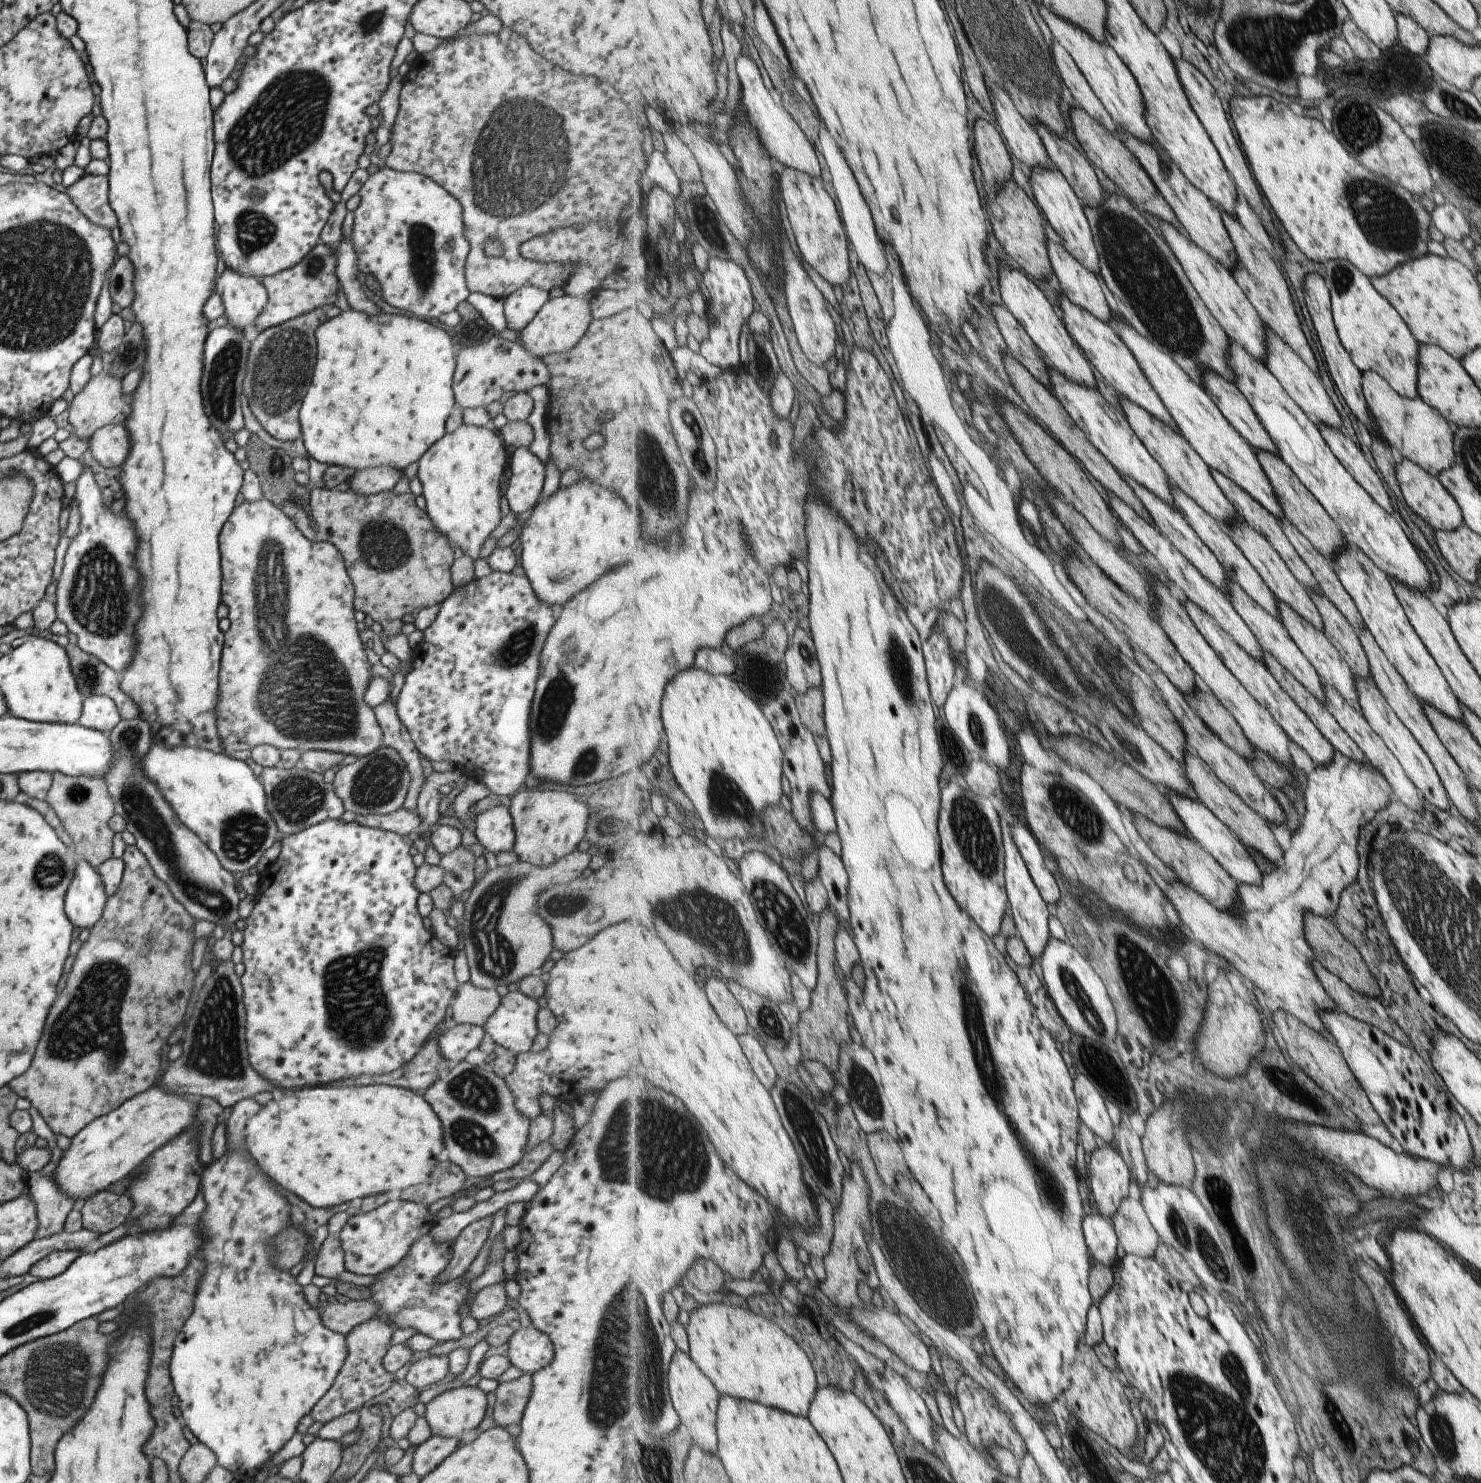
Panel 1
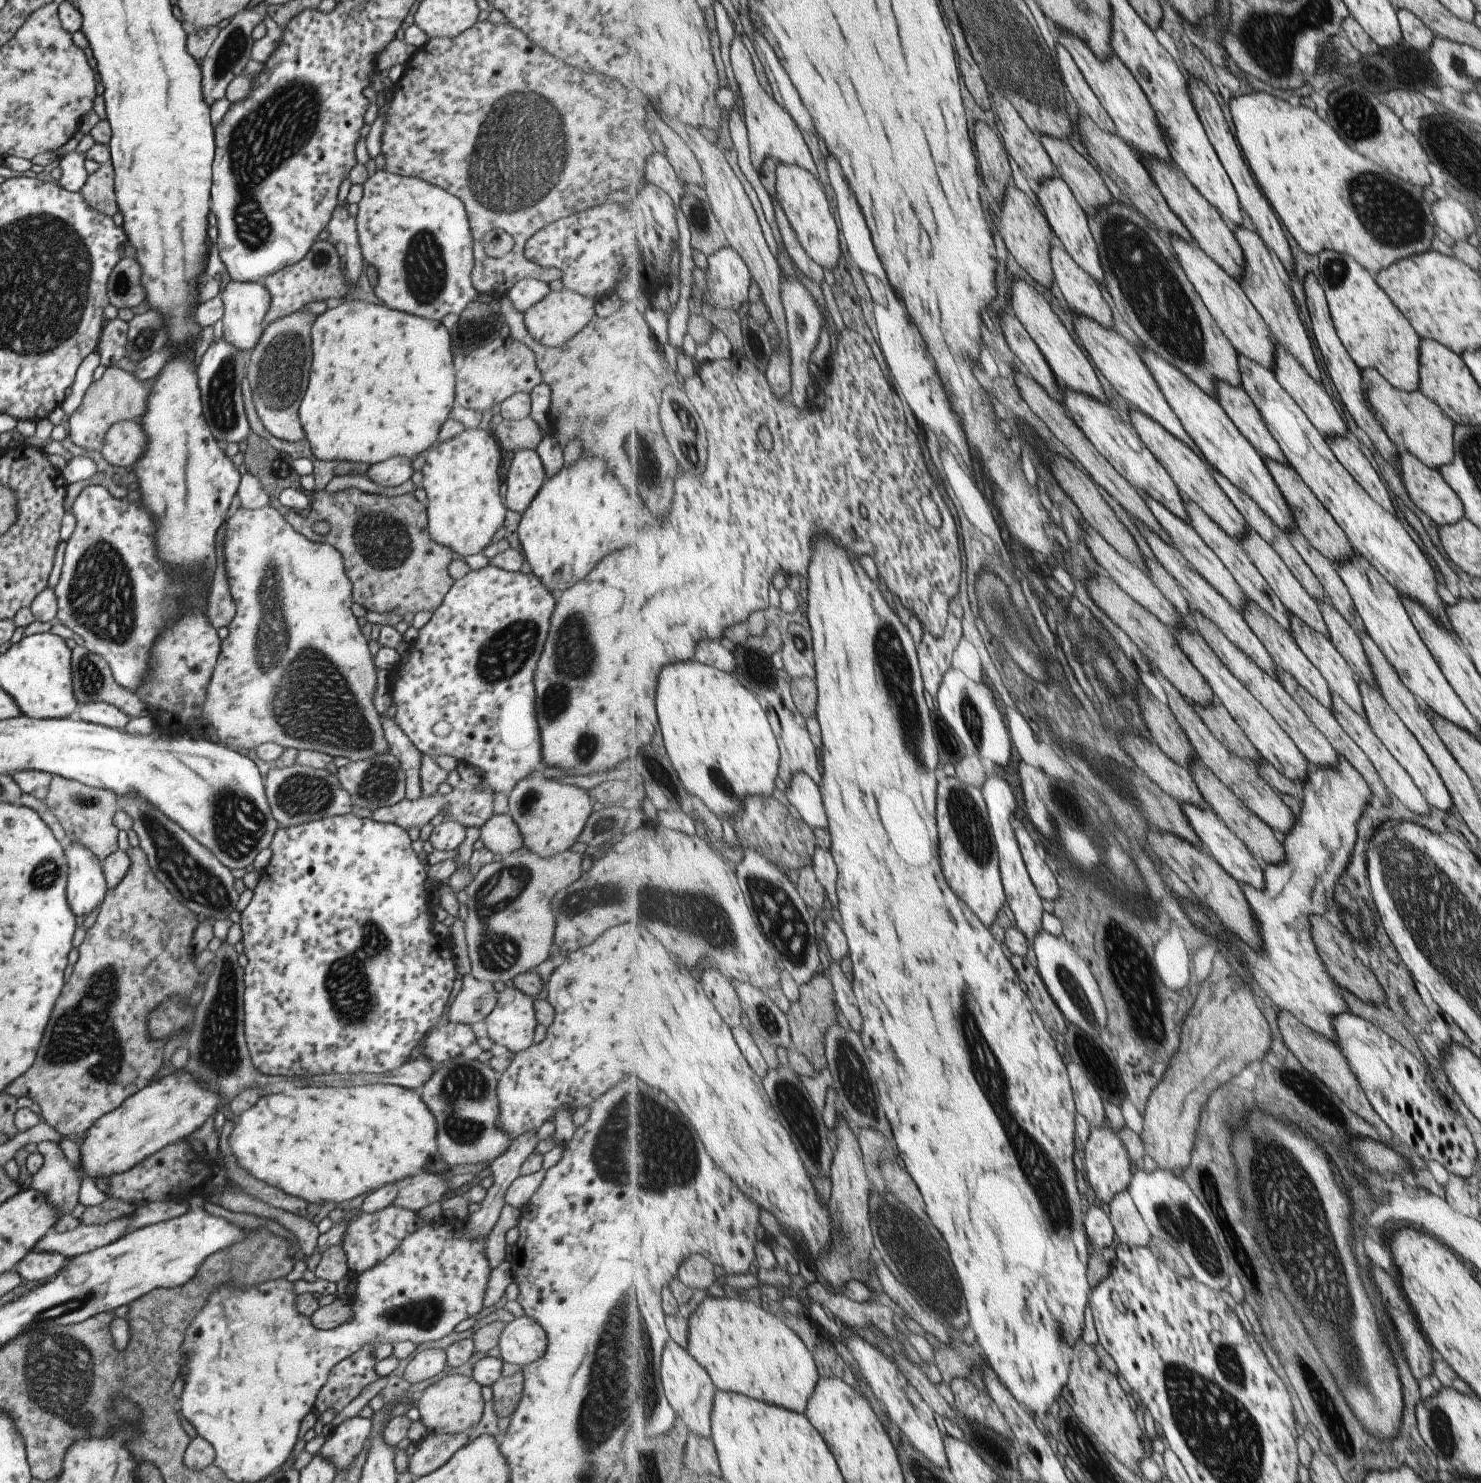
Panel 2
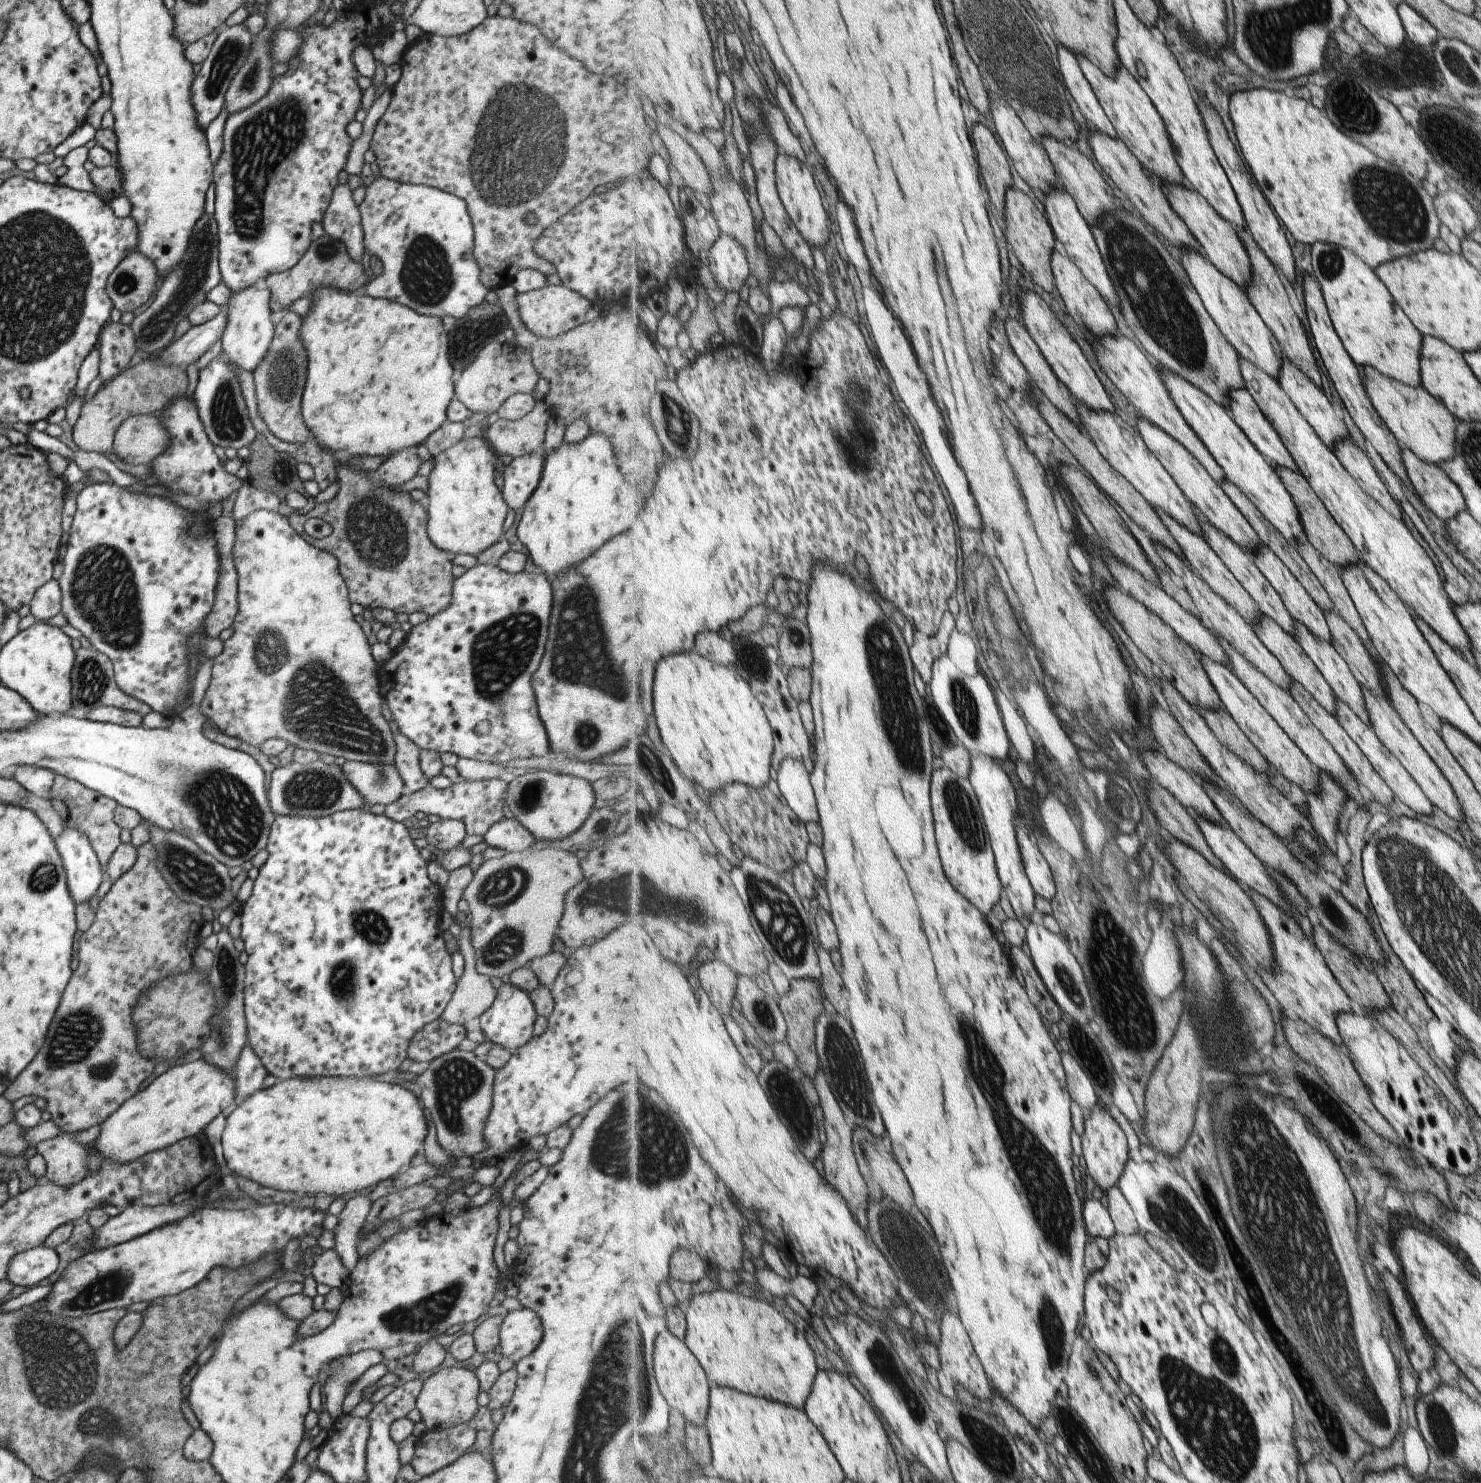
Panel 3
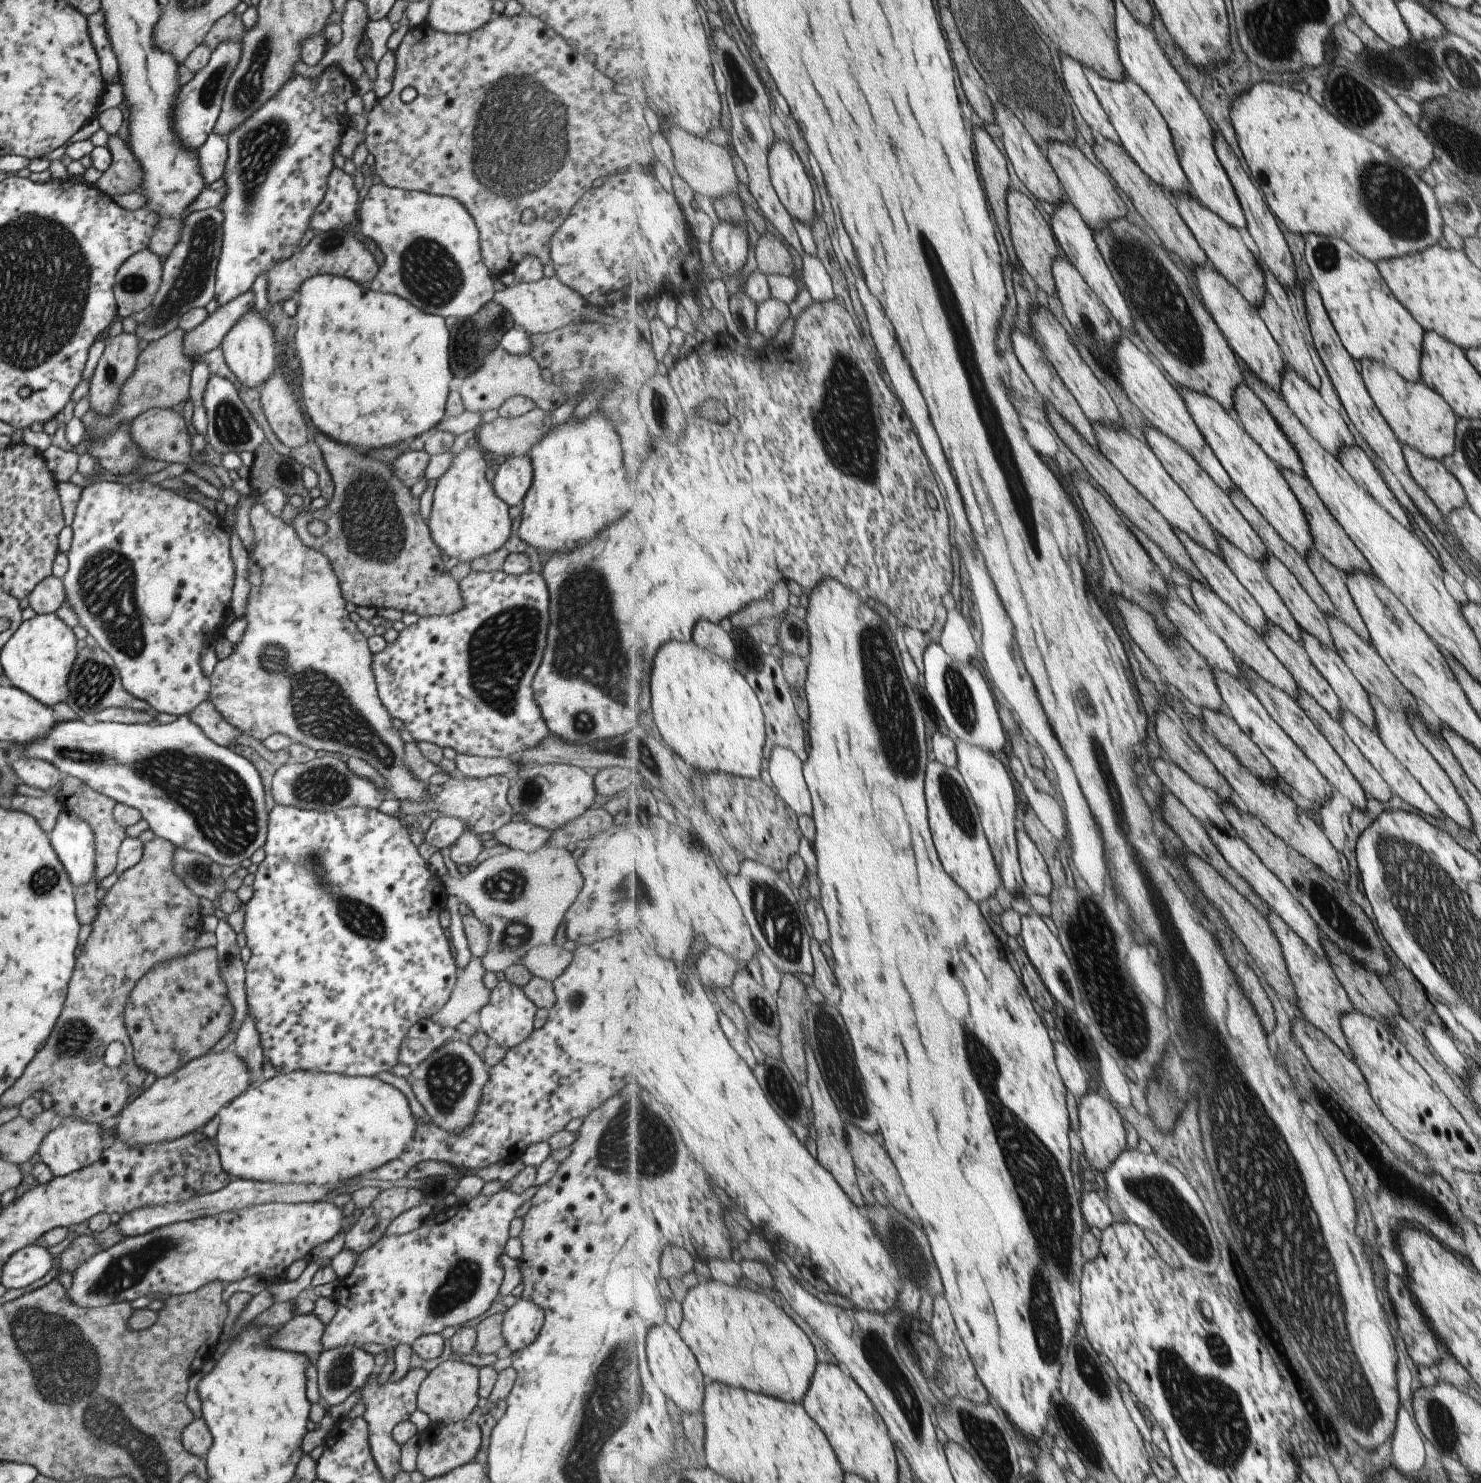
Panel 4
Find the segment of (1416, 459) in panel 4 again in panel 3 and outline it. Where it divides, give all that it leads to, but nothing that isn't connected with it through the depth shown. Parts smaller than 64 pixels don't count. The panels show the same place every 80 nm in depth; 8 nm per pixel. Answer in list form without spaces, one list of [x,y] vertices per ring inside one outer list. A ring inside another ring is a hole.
[[[1401,447],[1400,453],[1414,494],[1439,520],[1445,523],[1465,510],[1459,489],[1438,466],[1421,462],[1407,447]]]

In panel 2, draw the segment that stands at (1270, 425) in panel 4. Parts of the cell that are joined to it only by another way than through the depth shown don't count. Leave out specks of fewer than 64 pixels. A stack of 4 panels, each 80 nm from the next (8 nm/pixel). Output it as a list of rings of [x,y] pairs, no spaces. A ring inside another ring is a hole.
[[[1221,381],[1216,384],[1218,400],[1240,431],[1263,454],[1264,458],[1290,464],[1276,437],[1273,436],[1264,416],[1245,389]]]

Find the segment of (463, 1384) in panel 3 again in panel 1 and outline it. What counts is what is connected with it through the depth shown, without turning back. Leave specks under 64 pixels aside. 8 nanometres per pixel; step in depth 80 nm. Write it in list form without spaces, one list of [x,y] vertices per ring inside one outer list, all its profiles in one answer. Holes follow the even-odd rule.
[[[470,1382],[446,1390],[423,1404],[422,1416],[430,1435],[460,1440],[483,1420],[486,1402],[486,1394]]]

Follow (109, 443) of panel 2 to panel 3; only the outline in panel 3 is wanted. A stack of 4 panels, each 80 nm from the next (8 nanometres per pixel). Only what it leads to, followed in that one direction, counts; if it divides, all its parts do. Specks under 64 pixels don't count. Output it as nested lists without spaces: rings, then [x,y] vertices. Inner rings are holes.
[[[156,414],[135,415],[122,420],[115,429],[110,452],[125,464],[147,464],[157,452],[165,450],[167,442]]]

